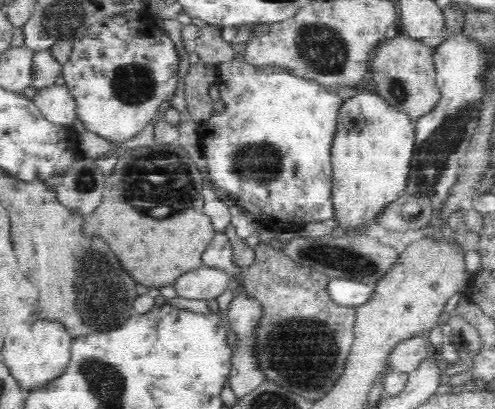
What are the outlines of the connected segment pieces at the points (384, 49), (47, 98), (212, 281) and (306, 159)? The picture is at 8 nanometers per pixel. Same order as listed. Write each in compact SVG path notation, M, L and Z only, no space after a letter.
M390 35L375 50L370 77L376 82L379 95L390 106L408 115L413 121L426 116L442 100L435 82L432 48L408 36Z
M53 85L39 90L33 98L40 112L52 122L69 126L77 119L76 101L65 86Z
M203 264L183 274L174 285L177 296L198 300L216 299L229 287L229 273Z
M242 61L219 64L217 86L225 109L198 125L199 146L207 158L209 174L234 204L246 210L265 229L303 230L306 223L319 223L334 216L332 207L333 166L331 148L339 127L344 98L314 80L297 78L288 70L256 67Z

